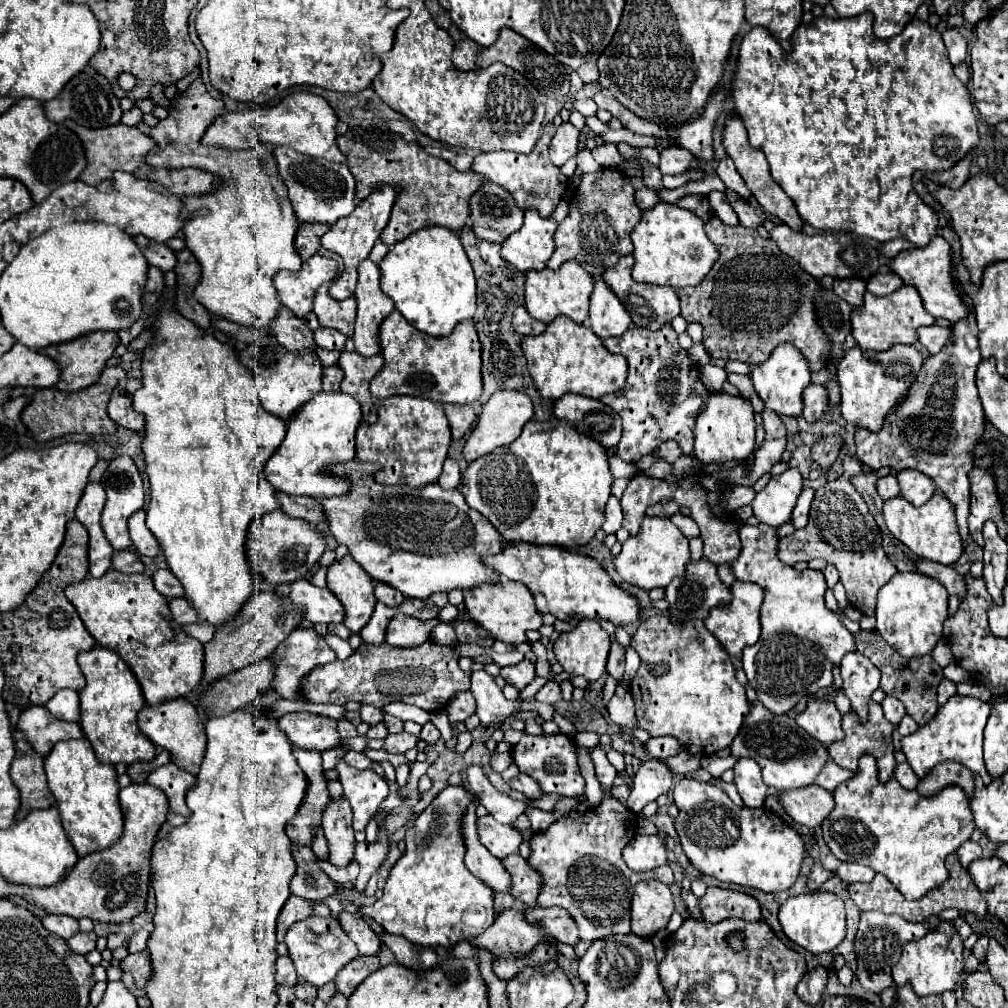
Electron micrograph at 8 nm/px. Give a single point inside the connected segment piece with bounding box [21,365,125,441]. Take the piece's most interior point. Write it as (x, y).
(51, 413)

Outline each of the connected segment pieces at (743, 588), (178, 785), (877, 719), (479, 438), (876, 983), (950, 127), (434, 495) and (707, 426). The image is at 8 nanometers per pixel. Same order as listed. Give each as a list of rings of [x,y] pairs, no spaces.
[[[735,581],[731,585],[731,593],[733,593],[731,603],[727,603],[723,607],[715,607],[709,613],[709,617],[705,619],[705,627],[715,635],[715,639],[725,647],[725,651],[731,657],[741,659],[741,651],[745,647],[757,643],[757,639],[759,639],[759,609],[763,603],[763,589],[757,583]]]
[[[167,763],[167,765],[159,767],[159,769],[155,769],[147,777],[147,783],[151,783],[153,787],[161,789],[167,795],[171,813],[189,817],[189,809],[185,805],[185,793],[195,783],[195,777],[191,773],[177,767],[175,763]]]
[[[871,701],[871,703],[869,703],[869,721],[867,721],[867,723],[859,723],[859,719],[857,719],[857,715],[855,715],[853,711],[849,711],[849,713],[843,715],[843,731],[845,731],[845,737],[843,737],[841,741],[831,743],[831,745],[827,747],[827,751],[829,751],[831,759],[833,759],[839,767],[849,769],[849,771],[857,771],[857,761],[859,761],[861,755],[865,755],[865,753],[873,755],[873,757],[877,759],[879,779],[885,783],[885,781],[889,781],[889,779],[893,777],[893,771],[895,771],[895,765],[897,765],[895,755],[893,755],[893,753],[895,753],[895,747],[893,747],[893,743],[891,743],[891,733],[893,733],[893,729],[895,729],[895,725],[889,723],[889,721],[883,717],[881,705],[875,703],[875,701]]]
[[[497,391],[497,393],[493,393],[489,397],[489,401],[483,405],[481,415],[477,419],[477,425],[463,447],[463,455],[465,455],[467,463],[491,453],[497,447],[513,443],[513,439],[517,439],[517,435],[521,433],[521,427],[531,419],[533,419],[533,403],[525,393],[521,393],[521,391]]]
[[[869,911],[861,913],[859,931],[855,937],[855,955],[857,955],[857,979],[865,989],[873,989],[881,993],[885,987],[893,985],[891,979],[891,967],[901,957],[901,949],[907,941],[913,941],[913,937],[923,937],[921,927],[917,929],[913,923],[907,923],[899,915],[885,915],[881,911]]]
[[[865,11],[863,15],[851,17],[851,19],[831,19],[831,17],[817,17],[813,25],[799,25],[797,31],[793,33],[793,49],[785,51],[773,35],[765,27],[753,27],[741,41],[739,47],[739,57],[737,57],[737,69],[735,69],[735,79],[731,83],[731,97],[735,103],[735,111],[745,123],[749,131],[749,141],[753,147],[761,149],[767,157],[767,163],[771,167],[771,175],[775,183],[781,185],[781,189],[793,199],[799,215],[803,221],[813,225],[815,229],[821,231],[851,231],[857,235],[867,235],[871,239],[877,239],[881,243],[887,243],[891,239],[907,239],[915,243],[917,247],[925,247],[931,237],[937,233],[937,213],[925,205],[919,195],[913,191],[911,185],[911,175],[917,169],[927,169],[927,171],[945,171],[951,169],[961,157],[965,157],[969,151],[973,151],[979,143],[977,135],[977,119],[973,115],[973,105],[971,105],[971,95],[967,87],[955,77],[953,65],[947,59],[947,51],[941,39],[941,33],[931,27],[927,21],[913,19],[909,27],[891,41],[877,39],[871,29],[871,11]]]
[[[349,461],[345,465],[333,467],[333,473],[339,477],[347,477],[353,481],[353,489],[341,497],[323,499],[321,505],[325,509],[329,529],[337,543],[347,545],[351,557],[377,581],[389,583],[399,589],[407,599],[425,599],[431,593],[451,589],[469,591],[471,587],[479,587],[481,583],[499,583],[497,571],[485,567],[481,561],[485,555],[501,553],[509,543],[493,531],[491,523],[479,511],[473,511],[459,489],[445,491],[437,483],[429,483],[425,487],[409,487],[409,485],[381,485],[375,481],[375,473],[381,467],[373,463]]]
[[[723,391],[711,393],[701,407],[695,421],[695,447],[693,455],[703,463],[713,461],[739,461],[751,457],[755,449],[755,411],[749,399],[741,395],[725,395]]]

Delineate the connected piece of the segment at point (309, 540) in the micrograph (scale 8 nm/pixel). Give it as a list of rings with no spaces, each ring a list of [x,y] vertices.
[[[281,509],[257,519],[251,525],[247,539],[247,553],[253,571],[259,573],[271,585],[285,585],[301,579],[311,569],[311,565],[319,561],[325,547],[325,535],[317,527],[309,525],[303,519],[293,519]]]

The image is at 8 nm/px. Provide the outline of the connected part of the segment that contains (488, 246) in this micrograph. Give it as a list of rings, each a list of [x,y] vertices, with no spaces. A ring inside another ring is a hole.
[[[481,241],[479,243],[479,253],[491,267],[505,267],[507,265],[505,259],[501,259],[501,245],[499,243]]]

